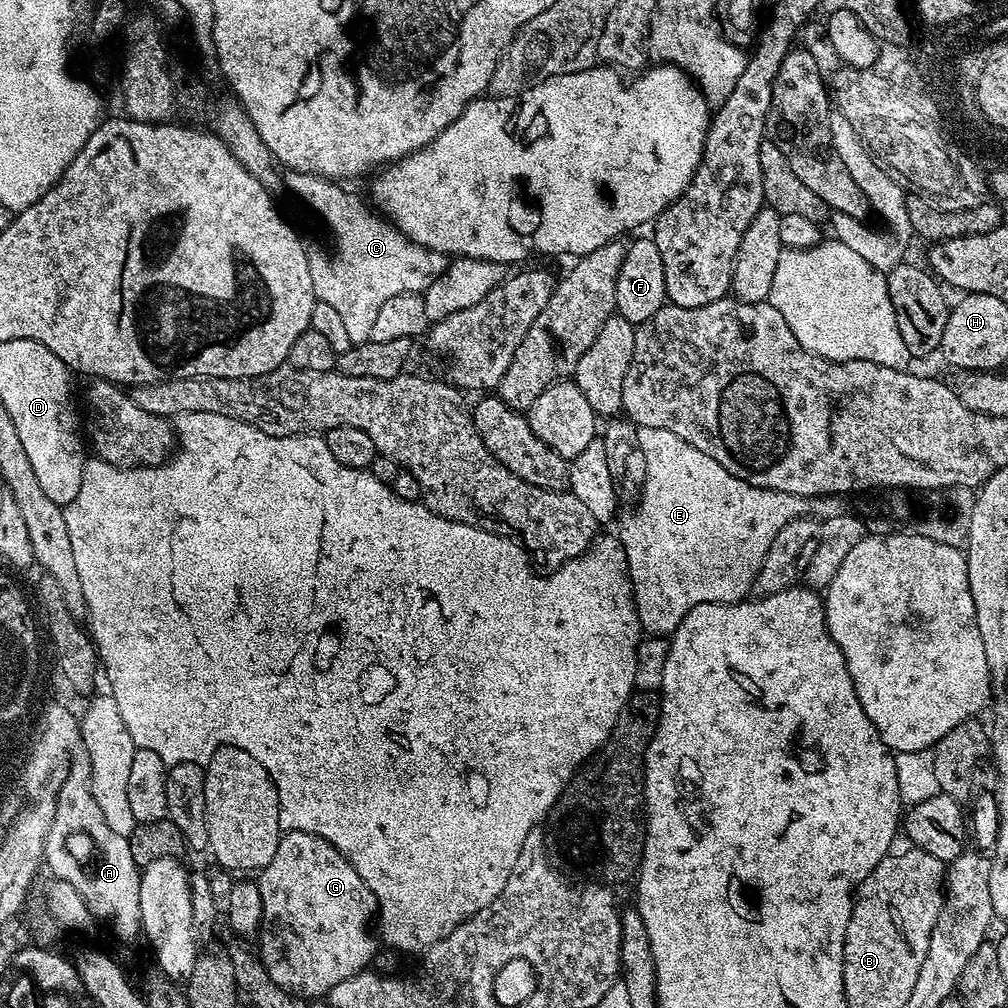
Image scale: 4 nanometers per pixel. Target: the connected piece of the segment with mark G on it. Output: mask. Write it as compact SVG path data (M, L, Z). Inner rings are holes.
M284 832L278 842L278 850L274 850L274 858L270 858L266 867L259 869L258 883L262 894L262 918L258 929L258 937L260 936L258 955L260 961L266 966L269 978L279 988L284 988L296 998L301 998L300 996L320 996L320 998L324 998L327 997L328 991L334 986L338 986L338 982L356 976L371 965L368 963L371 962L372 955L376 952L377 941L374 936L374 941L372 941L372 936L368 933L368 923L371 920L373 923L374 917L377 915L376 899L370 890L370 886L366 886L366 882L362 882L362 874L358 874L358 870L354 870L351 862L333 844L326 842L326 838L318 838L314 834L306 834L305 832Z

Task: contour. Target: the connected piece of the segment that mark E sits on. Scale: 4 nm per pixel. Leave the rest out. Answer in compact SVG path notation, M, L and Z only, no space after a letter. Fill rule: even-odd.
M638 427L637 438L642 454L646 458L645 478L639 489L636 501L640 501L637 502L636 509L626 513L624 517L623 515L619 517L620 533L618 533L618 539L626 554L626 571L632 580L632 593L638 610L640 626L649 637L671 637L676 627L682 622L682 618L686 618L686 614L690 614L690 610L699 604L735 604L745 599L753 591L755 578L759 574L760 567L763 566L763 560L770 550L770 544L777 537L778 530L782 526L786 526L788 522L800 517L811 516L815 517L817 521L823 522L851 513L852 508L850 508L849 502L851 499L845 495L814 496L809 499L807 496L786 494L782 490L766 490L762 486L750 486L750 482L742 482L742 478L734 478L734 474L730 474L730 470L726 470L726 466L718 466L718 462L714 462L714 458L710 458L710 454L702 454L702 450L698 450L698 446L690 446L690 442L682 442L682 438L678 438L678 434L670 434L670 430L665 428Z

